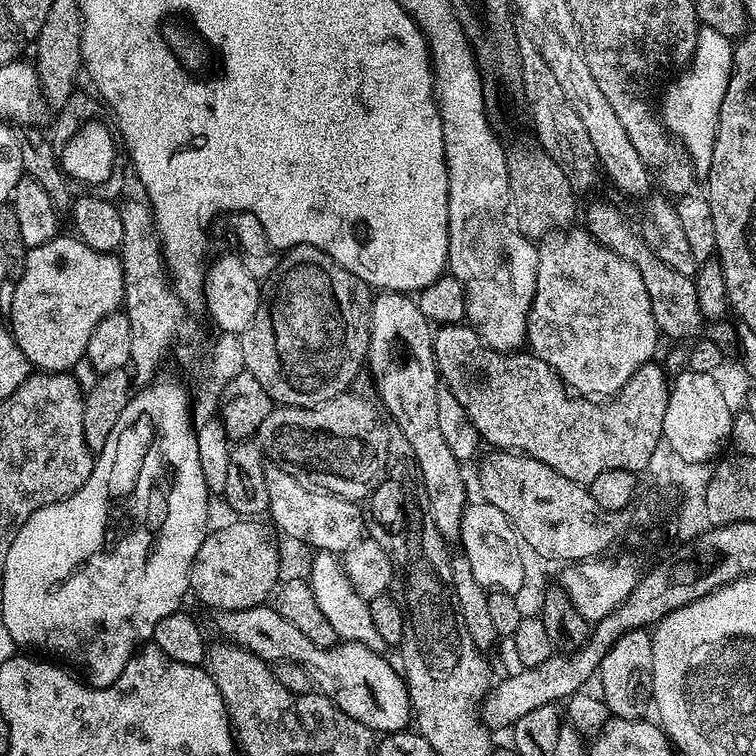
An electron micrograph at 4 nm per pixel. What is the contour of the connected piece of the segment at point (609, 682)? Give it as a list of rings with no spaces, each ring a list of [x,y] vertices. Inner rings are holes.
[[[639,628],[622,634],[614,646],[602,658],[598,669],[600,680],[599,695],[607,706],[609,713],[617,720],[638,720],[649,711],[652,695],[652,671],[654,670],[654,650],[652,649],[652,632]]]

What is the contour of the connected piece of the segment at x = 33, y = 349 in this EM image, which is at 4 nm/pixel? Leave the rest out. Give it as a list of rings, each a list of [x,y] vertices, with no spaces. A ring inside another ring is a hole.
[[[58,234],[53,240],[46,242],[42,246],[27,249],[26,255],[22,261],[24,273],[21,274],[20,281],[15,281],[12,303],[6,312],[9,316],[7,319],[10,321],[12,337],[16,339],[16,345],[22,350],[22,354],[26,354],[29,365],[31,365],[33,369],[42,372],[66,372],[72,370],[75,364],[86,356],[88,343],[90,342],[90,334],[94,330],[94,326],[98,326],[98,322],[103,316],[109,316],[111,312],[117,311],[117,309],[121,307],[124,298],[124,271],[120,265],[119,255],[96,252],[93,248],[81,242],[75,235],[64,235],[65,234]]]

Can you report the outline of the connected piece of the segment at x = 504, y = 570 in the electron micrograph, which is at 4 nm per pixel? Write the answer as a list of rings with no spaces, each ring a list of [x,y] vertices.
[[[472,502],[465,507],[458,544],[464,547],[461,548],[462,554],[470,562],[470,570],[474,570],[474,578],[483,588],[511,593],[520,591],[523,570],[518,546],[521,542],[512,521],[498,510],[498,506]]]

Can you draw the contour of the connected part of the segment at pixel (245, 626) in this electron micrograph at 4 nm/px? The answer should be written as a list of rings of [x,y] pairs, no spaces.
[[[267,603],[246,610],[222,612],[219,613],[218,619],[220,619],[220,630],[227,641],[236,644],[239,648],[247,648],[260,660],[269,662],[289,660],[302,666],[322,695],[331,698],[338,706],[338,710],[350,714],[350,718],[362,722],[362,726],[372,729],[373,733],[402,732],[409,727],[412,705],[408,699],[407,683],[397,669],[396,672],[392,669],[390,661],[383,660],[379,656],[376,648],[368,648],[364,644],[351,642],[337,642],[331,648],[315,648],[310,642],[310,638],[306,638],[306,634],[302,634],[302,630],[298,630],[298,626],[286,622],[286,618],[282,618],[282,614],[278,614],[278,610]]]

